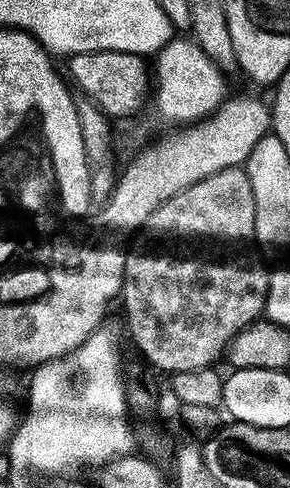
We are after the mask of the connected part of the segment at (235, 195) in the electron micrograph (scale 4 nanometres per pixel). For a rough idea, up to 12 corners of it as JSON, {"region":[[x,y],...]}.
{"region":[[244,168],[170,196],[124,256],[132,342],[168,376],[264,314]]}

